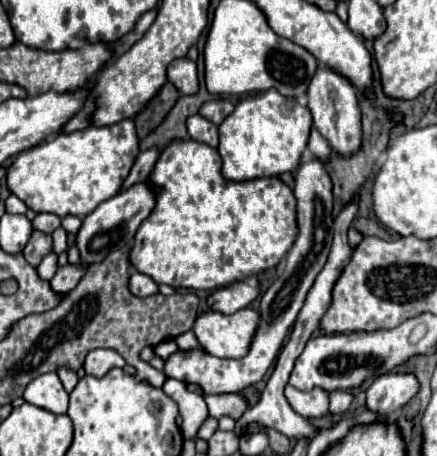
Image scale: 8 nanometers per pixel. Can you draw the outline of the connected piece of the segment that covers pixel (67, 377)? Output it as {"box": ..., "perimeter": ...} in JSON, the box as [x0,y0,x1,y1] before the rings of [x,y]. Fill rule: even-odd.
{"box":[57,367,79,393],"perimeter":[[[61,367],[61,369],[57,371],[57,375],[59,375],[59,379],[61,379],[61,383],[63,383],[65,391],[67,391],[67,393],[71,393],[71,391],[75,389],[77,381],[79,381],[77,373],[75,373],[75,371],[71,371],[71,369],[67,369],[67,367]]]}

